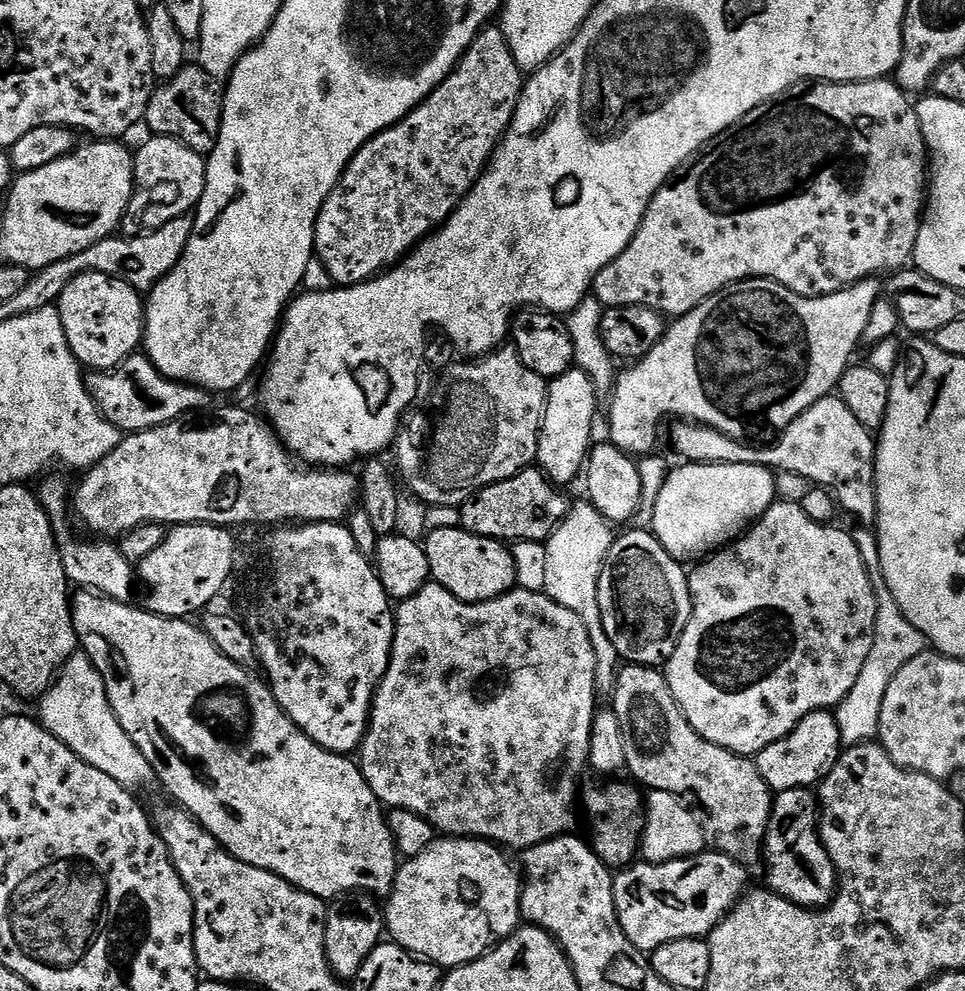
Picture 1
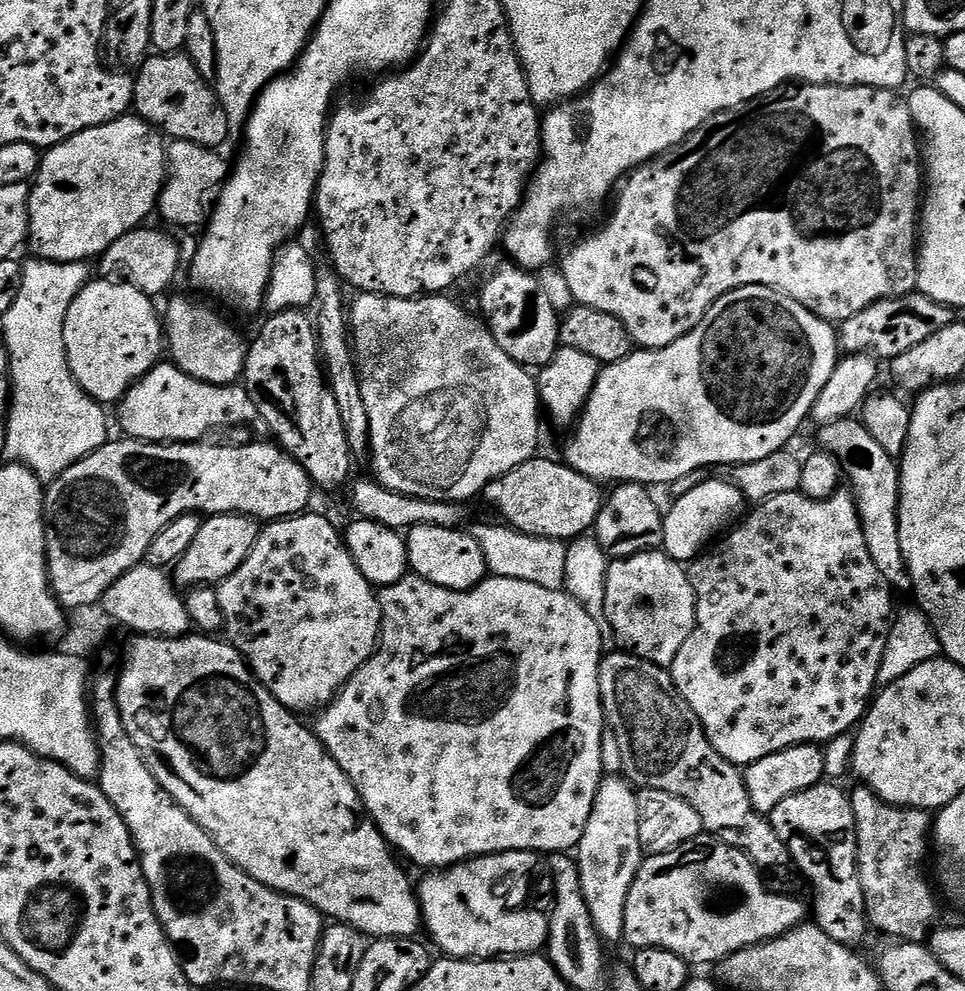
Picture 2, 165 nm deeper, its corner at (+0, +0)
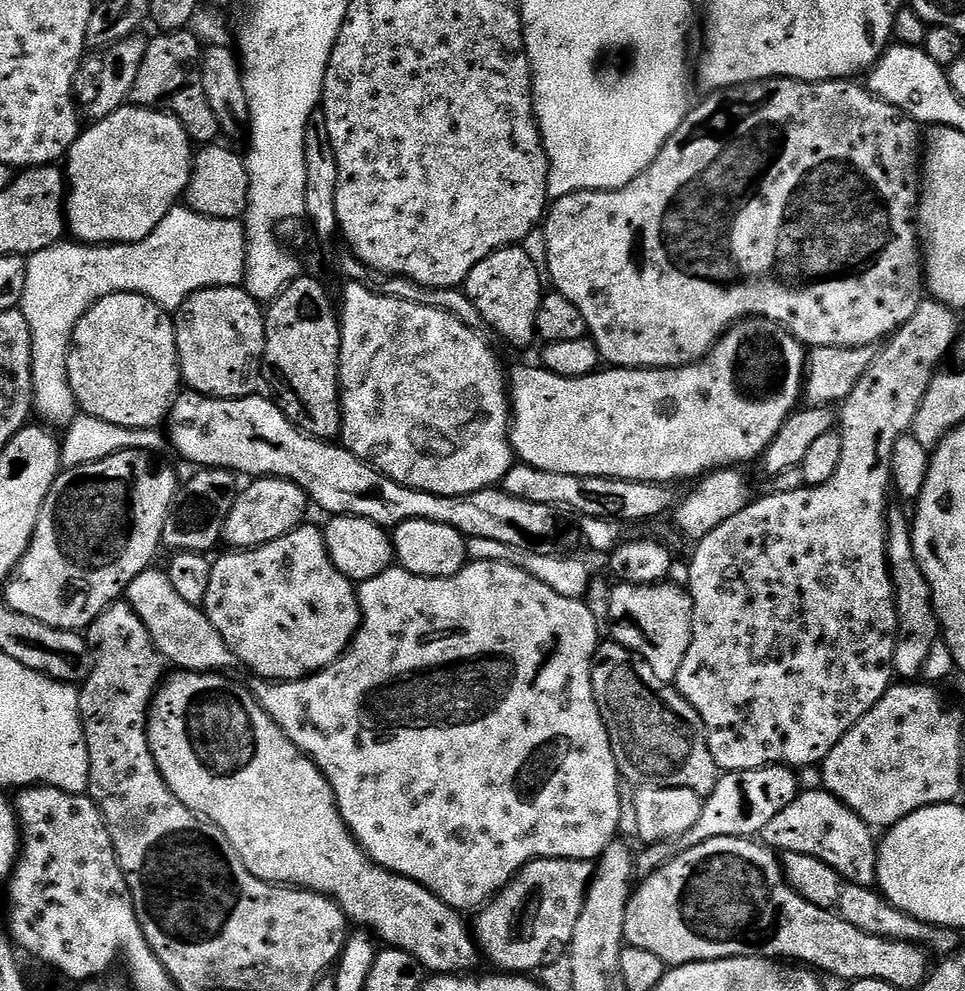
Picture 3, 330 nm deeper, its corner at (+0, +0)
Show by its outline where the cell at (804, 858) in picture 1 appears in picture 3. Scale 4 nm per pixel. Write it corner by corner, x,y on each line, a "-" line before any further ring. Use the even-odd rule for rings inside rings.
826,791
801,792
782,814
766,822
763,843
773,850
810,854
830,866
845,880
853,884
876,884
876,854
878,840
873,829
854,810
847,808
838,798

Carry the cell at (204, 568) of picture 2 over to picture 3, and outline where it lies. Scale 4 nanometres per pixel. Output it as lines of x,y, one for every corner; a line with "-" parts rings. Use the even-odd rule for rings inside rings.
266,476
251,481
248,489
241,491
234,502
234,510
230,510
230,518
226,518
223,543
232,550
247,550
263,544
274,542
295,528
305,523
304,515
310,509
307,494
289,480
277,476

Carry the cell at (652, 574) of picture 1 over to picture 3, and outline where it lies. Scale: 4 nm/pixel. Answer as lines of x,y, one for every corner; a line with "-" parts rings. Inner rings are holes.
661,582
658,584
625,584
617,583
612,588
610,598
610,610
608,620
612,624
611,639
629,648
635,656
641,656
654,670
655,676
662,678
662,682
675,685
676,675
680,672
682,658
686,658
686,650
690,650
692,641
692,597
688,595
683,587
675,588
672,582

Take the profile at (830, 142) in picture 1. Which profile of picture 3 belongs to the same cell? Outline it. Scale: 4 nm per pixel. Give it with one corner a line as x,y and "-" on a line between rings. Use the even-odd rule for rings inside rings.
773,78
771,80
755,80
749,84
737,84
735,88
722,88
713,91
697,108
695,105
689,111
682,126
678,126
676,133
662,146
658,158
654,158
654,162
650,162
650,166
646,166
646,170
642,170
642,174
638,174
638,178
634,178
629,184
618,190
575,192
555,197
551,201
546,219
542,224
546,236
544,253
548,255
547,279
552,280
551,287
555,291
570,298
570,302
574,302
574,306
578,306
578,310
582,310
582,318
586,318
588,336
596,344
596,349
600,351
601,361
605,365
618,368
681,368
707,356
712,345
736,321
754,316
763,316
766,320
772,320
774,323
782,325
809,349
821,348
822,346
867,348
875,345
877,343
875,340
881,339
880,341
883,341
885,338
891,337
897,328
901,328
919,310
926,296
926,268
922,263
922,245
918,239
918,209
922,187
922,132
916,121
908,117
905,112
901,112
893,104
887,104
885,100
878,99
874,93
868,91
863,83
856,83
860,82
853,82
851,79
816,80
811,84
805,80

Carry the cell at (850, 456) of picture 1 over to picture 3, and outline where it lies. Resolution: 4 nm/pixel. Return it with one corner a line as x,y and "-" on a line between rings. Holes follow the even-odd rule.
896,506
888,510
888,571
892,573
892,585
896,591
896,645
892,666
895,675
901,681
912,682
921,675
924,664
941,639
940,619
934,610
934,598
930,590
930,582
926,582
926,574
922,574
922,566
918,566
918,558
914,554
912,541
912,525
909,517

